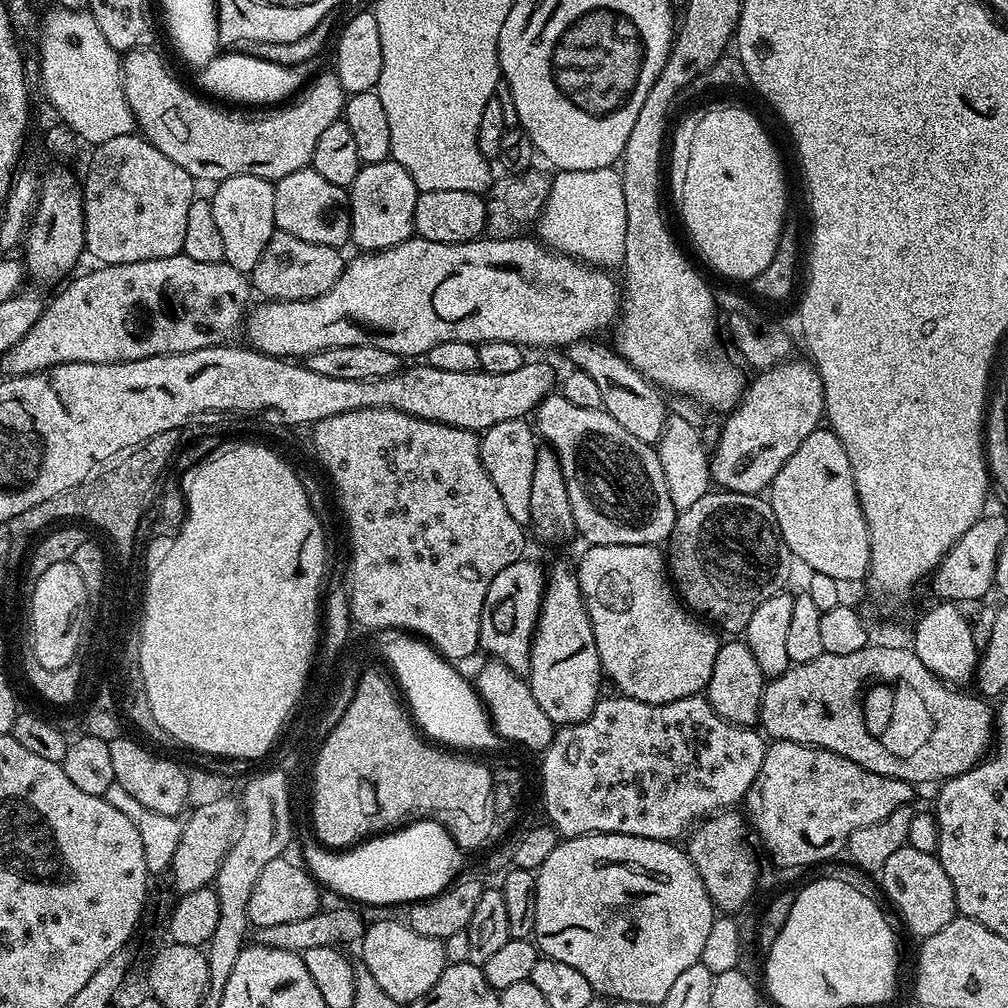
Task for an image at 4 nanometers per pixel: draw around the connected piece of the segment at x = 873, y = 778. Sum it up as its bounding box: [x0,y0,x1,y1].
[742,740,913,868]

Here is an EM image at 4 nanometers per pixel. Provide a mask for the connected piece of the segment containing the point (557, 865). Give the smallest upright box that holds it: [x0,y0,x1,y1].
[534,832,714,1006]

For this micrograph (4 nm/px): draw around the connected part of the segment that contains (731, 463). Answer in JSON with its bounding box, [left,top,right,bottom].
[710,358,824,494]

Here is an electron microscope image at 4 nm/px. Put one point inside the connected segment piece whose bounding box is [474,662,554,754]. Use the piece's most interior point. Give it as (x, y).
(507, 696)

